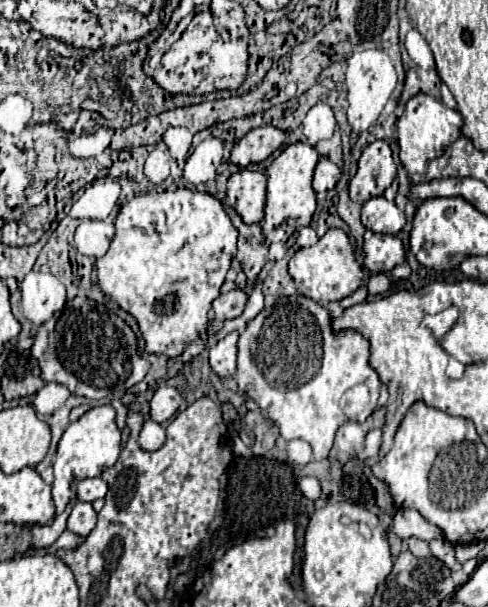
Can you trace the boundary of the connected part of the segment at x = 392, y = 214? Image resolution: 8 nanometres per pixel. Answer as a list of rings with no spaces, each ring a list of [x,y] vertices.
[[[378,196],[362,204],[362,224],[372,232],[396,236],[404,228],[406,216],[394,202]]]

